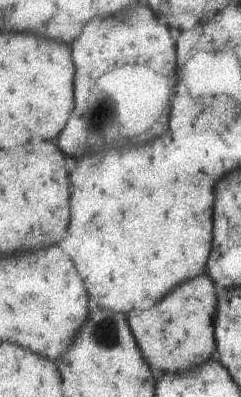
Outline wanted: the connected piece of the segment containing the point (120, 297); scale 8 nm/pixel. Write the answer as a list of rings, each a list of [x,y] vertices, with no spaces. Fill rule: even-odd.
[[[161,137],[161,139],[157,139],[157,141],[153,141],[151,145],[145,145],[143,149],[139,149],[139,151],[133,151],[133,149],[125,149],[123,153],[121,151],[107,151],[107,153],[95,153],[95,155],[87,155],[85,159],[81,159],[79,161],[79,171],[77,173],[73,173],[73,227],[69,227],[69,235],[67,235],[67,239],[65,239],[65,243],[63,243],[63,247],[65,247],[65,251],[67,251],[67,255],[69,257],[73,257],[73,261],[75,261],[75,265],[77,265],[77,269],[81,271],[81,275],[83,275],[83,279],[85,279],[85,287],[87,287],[87,291],[89,291],[91,309],[106,309],[111,311],[117,311],[123,315],[131,315],[134,312],[142,312],[143,310],[150,310],[152,307],[155,307],[160,301],[170,292],[176,289],[177,286],[180,286],[182,283],[188,282],[189,279],[193,279],[193,277],[199,277],[199,275],[203,275],[205,273],[205,269],[207,269],[207,259],[209,259],[209,253],[211,253],[211,247],[213,247],[213,229],[214,229],[214,207],[213,203],[217,201],[217,191],[209,185],[207,182],[215,182],[215,181],[203,181],[201,177],[197,177],[197,169],[189,169],[189,167],[185,167],[185,165],[181,165],[180,162],[177,162],[177,149],[175,149],[175,143],[173,143],[173,139],[171,137]],[[97,163],[101,163],[101,167],[99,169],[95,169],[95,165]]]

